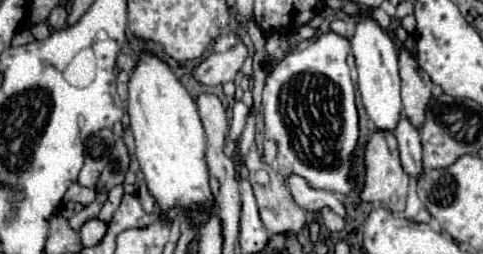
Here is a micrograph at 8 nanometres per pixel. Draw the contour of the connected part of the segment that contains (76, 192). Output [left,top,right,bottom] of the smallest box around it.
[63,182,95,204]

